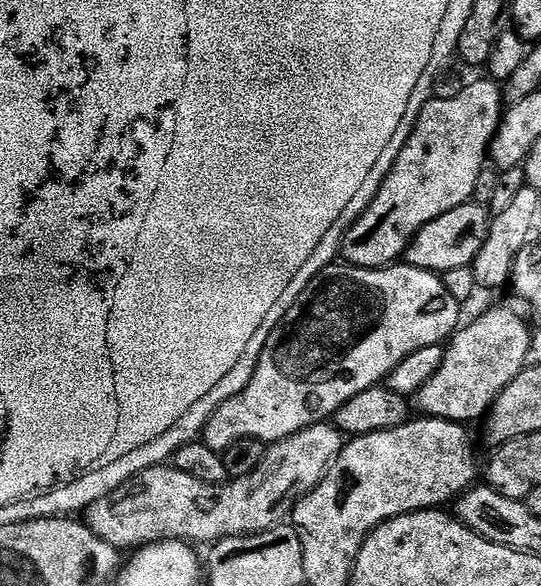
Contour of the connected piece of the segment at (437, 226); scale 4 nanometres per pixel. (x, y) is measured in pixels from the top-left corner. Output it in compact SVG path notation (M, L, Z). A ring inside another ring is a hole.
M469 202L454 206L454 210L434 218L434 222L426 222L426 226L416 232L416 237L408 244L406 263L437 274L458 270L458 266L470 266L476 260L478 250L482 250L491 225L492 216L485 205Z

